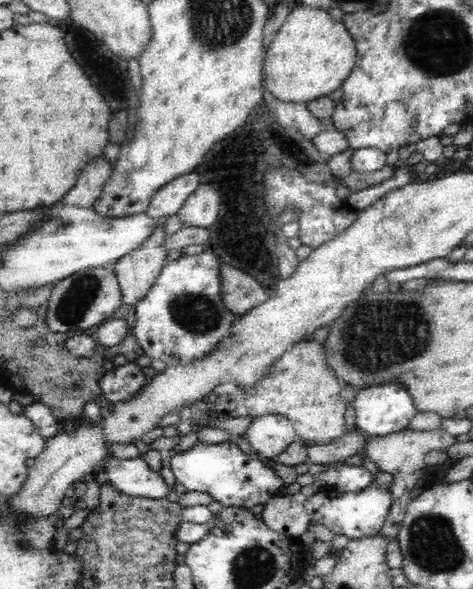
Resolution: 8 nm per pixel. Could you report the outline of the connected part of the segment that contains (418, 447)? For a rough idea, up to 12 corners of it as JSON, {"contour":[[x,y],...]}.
{"contour":[[405,429],[367,441],[361,454],[391,475],[393,501],[381,529],[397,538],[408,494],[426,476],[425,455],[455,436]]}

